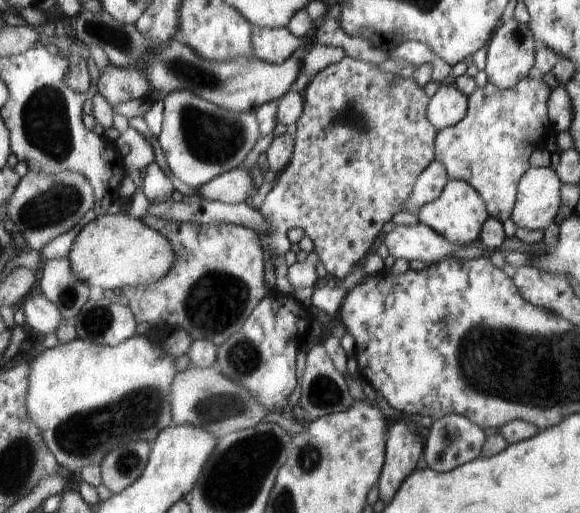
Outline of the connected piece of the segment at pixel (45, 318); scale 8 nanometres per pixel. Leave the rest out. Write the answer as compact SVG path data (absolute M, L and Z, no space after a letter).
M26 296L24 306L25 323L28 323L38 335L46 336L56 331L64 319L60 310L46 296Z

